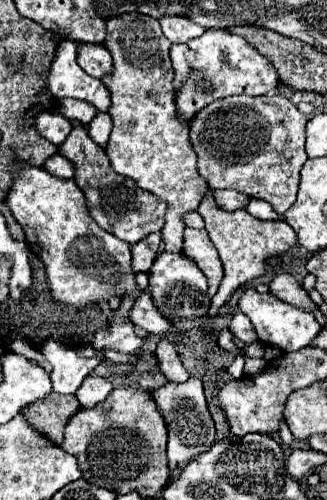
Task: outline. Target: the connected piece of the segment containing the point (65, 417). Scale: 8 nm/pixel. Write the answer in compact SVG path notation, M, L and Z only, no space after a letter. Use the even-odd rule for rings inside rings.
M51 392L45 400L37 400L37 404L29 404L23 410L29 424L45 434L53 444L63 442L63 432L67 422L79 412L81 404L75 396L63 396Z

